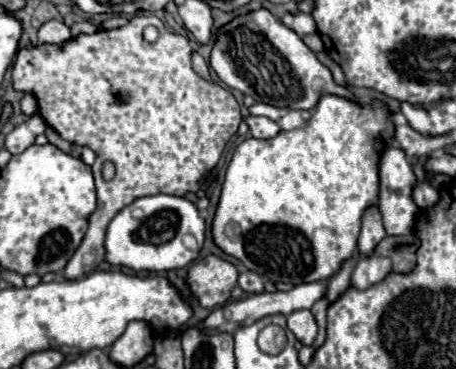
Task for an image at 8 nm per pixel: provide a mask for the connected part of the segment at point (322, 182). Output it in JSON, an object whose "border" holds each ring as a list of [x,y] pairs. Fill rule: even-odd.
{"border":[[[327,94],[327,96],[321,96],[321,100],[315,106],[315,112],[313,112],[313,116],[311,116],[311,120],[307,122],[305,128],[297,128],[297,130],[289,130],[289,132],[283,130],[275,138],[269,138],[269,140],[257,140],[257,138],[243,140],[237,146],[237,150],[233,152],[233,158],[227,166],[221,198],[219,198],[219,204],[217,204],[215,218],[213,218],[211,234],[213,234],[215,246],[221,248],[225,254],[241,260],[247,270],[251,270],[259,276],[271,278],[271,282],[305,284],[305,282],[323,282],[323,280],[331,278],[339,270],[341,262],[351,258],[355,248],[357,248],[357,236],[359,236],[359,230],[361,230],[363,210],[377,202],[377,194],[379,194],[379,156],[381,156],[383,144],[389,142],[391,138],[393,138],[393,126],[387,122],[387,108],[381,102],[361,106],[353,100]]]}

